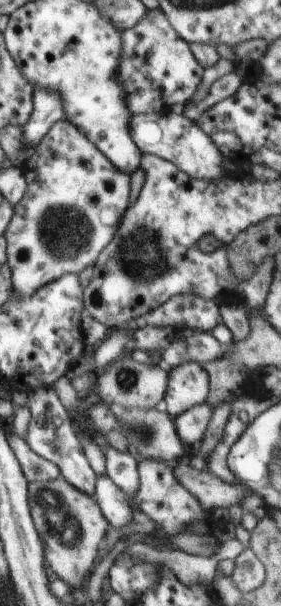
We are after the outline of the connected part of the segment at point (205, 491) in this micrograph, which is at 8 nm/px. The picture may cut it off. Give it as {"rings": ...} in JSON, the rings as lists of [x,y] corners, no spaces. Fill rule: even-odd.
{"rings":[[[187,459],[174,464],[175,478],[202,504],[205,511],[218,508],[239,506],[240,500],[251,493],[244,484],[236,486],[214,477],[210,471],[202,471],[191,467]]]}

